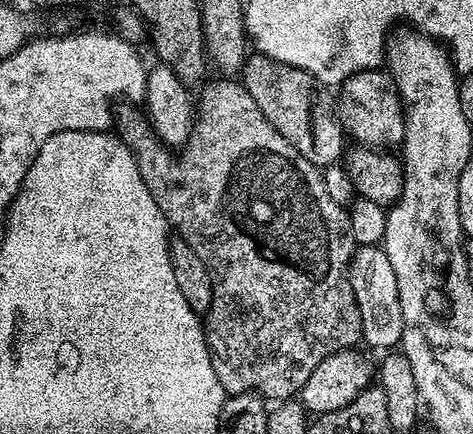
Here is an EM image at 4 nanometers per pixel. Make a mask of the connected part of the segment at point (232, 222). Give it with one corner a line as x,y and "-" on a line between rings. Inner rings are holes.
228,76
216,77
220,78
213,82
205,81
199,87
200,103
197,101
194,106
192,131
188,141
177,153
181,153
177,158
156,137
143,109
131,110
128,107
131,105
117,105
114,110
114,130
136,158
138,172
142,172
142,180
150,196
154,196
154,204
158,204
164,213
169,227
184,238
209,270
212,303
202,325
208,339
208,350
212,353
214,372
218,372
218,380
225,395
255,392
268,400
292,400
301,393
310,377
310,369
306,368
309,363
316,366
332,353
361,345
364,336
362,316
358,312
352,281
348,278
348,267
352,265
352,255
358,245
351,232
349,211
330,200
323,173
314,164
310,164
310,160
306,160
306,156
302,156
302,152
298,152
290,140
282,137
274,124
266,120
266,116
262,116
258,104
254,104
250,92
246,92
239,81
-
254,234
264,240
272,240
278,248
288,252
296,252
300,246
314,244
310,240
332,240
328,272
326,278
318,282
318,288
322,290
312,290
304,298
290,296
290,290
280,290
280,296
268,296
268,262
266,266
260,264
260,248
254,248
-
314,304
318,312
316,318
308,314

